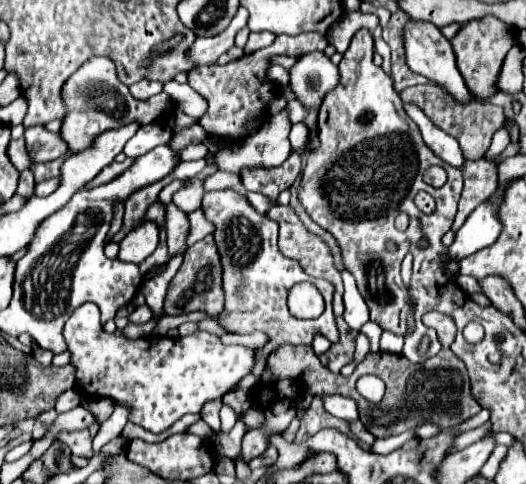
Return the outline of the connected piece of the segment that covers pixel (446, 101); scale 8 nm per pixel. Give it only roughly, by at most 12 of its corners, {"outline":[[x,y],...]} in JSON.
{"outline":[[434,83],[406,87],[418,105],[452,135],[466,159],[480,159],[504,125],[502,107],[456,103]]}

